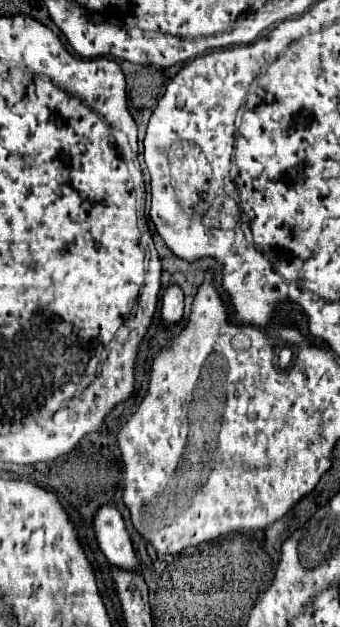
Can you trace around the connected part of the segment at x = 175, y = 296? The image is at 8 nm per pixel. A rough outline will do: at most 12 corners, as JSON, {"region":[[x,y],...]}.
{"region":[[169,286],[161,318],[167,328],[183,322],[183,292]]}

